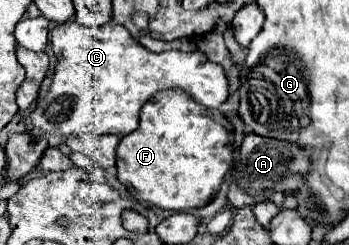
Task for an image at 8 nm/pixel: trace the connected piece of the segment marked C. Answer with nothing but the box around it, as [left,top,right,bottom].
[31,21,229,137]

